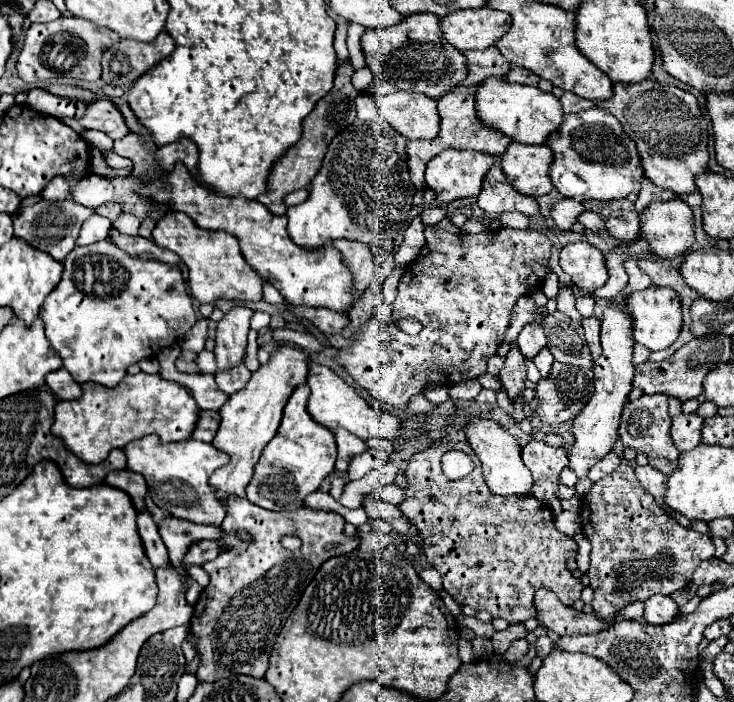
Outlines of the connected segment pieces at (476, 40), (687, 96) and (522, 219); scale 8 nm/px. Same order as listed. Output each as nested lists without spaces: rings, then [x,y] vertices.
[[[488,6],[460,10],[440,18],[444,38],[460,52],[486,50],[508,30],[508,24],[506,12],[496,12]]]
[[[642,80],[636,84],[616,82],[612,90],[614,96],[610,100],[596,102],[596,106],[608,110],[622,124],[622,130],[628,132],[628,136],[632,136],[640,154],[644,176],[652,180],[656,186],[668,188],[678,196],[686,192],[696,192],[698,188],[694,184],[694,178],[696,174],[708,170],[708,140],[712,136],[712,122],[708,114],[698,106],[698,100],[686,90],[680,90],[676,86],[662,86],[656,80]]]
[[[504,212],[500,214],[500,224],[504,228],[528,228],[528,216],[524,216],[522,212]]]

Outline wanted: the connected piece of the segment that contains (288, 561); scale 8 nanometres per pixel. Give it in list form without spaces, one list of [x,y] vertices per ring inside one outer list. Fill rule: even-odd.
[[[246,498],[232,500],[226,512],[228,514],[222,522],[226,536],[222,540],[226,540],[232,548],[222,552],[216,560],[202,566],[210,574],[210,584],[208,588],[202,590],[190,620],[190,634],[194,636],[196,650],[200,654],[200,666],[196,670],[198,682],[216,682],[220,678],[230,678],[238,674],[264,678],[276,636],[280,634],[284,622],[296,608],[304,588],[312,582],[312,578],[328,558],[354,552],[360,546],[360,536],[346,536],[344,518],[332,512],[312,512],[306,508],[298,508],[294,512],[268,512],[268,510],[262,510],[260,506],[250,504]],[[236,530],[250,532],[254,536],[254,544],[240,542],[238,536],[234,534]],[[286,534],[294,534],[302,538],[302,546],[296,552],[288,552],[286,548],[280,546],[280,536],[286,536]],[[330,542],[340,542],[340,548],[330,552],[324,550],[324,546]]]

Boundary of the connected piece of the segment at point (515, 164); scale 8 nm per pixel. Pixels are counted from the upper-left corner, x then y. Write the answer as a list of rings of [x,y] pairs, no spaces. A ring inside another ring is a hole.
[[[512,142],[502,154],[502,170],[506,180],[518,192],[526,196],[544,196],[554,186],[548,180],[548,164],[552,164],[552,152],[548,146],[528,146]]]

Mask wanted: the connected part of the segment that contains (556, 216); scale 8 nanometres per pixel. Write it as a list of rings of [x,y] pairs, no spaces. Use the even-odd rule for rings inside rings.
[[[562,198],[560,202],[556,202],[550,210],[552,220],[556,222],[556,226],[560,230],[570,230],[570,226],[576,222],[576,216],[582,212],[584,212],[584,206],[576,200],[568,200],[568,198]]]

